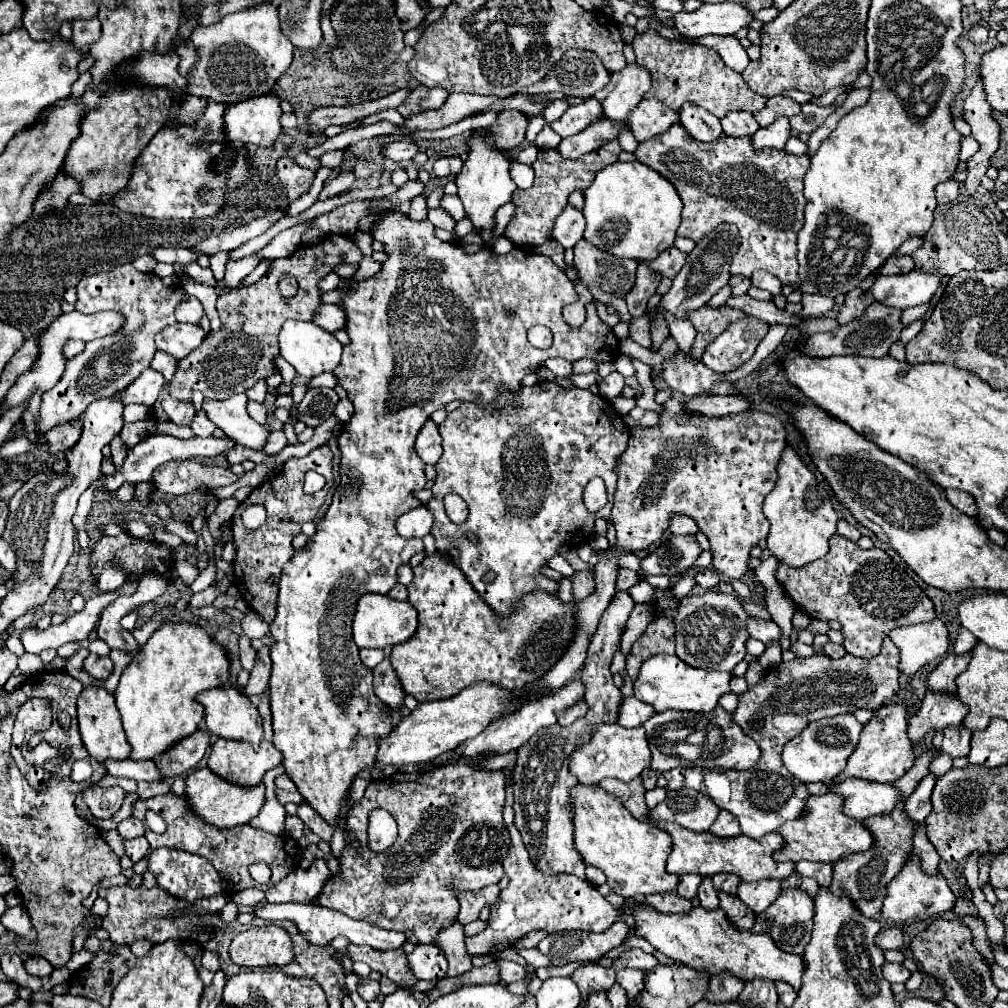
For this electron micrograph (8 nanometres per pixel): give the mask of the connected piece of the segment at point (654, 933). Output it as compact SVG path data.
M634 905L632 913L636 917L636 935L644 937L660 953L672 957L674 961L680 961L682 965L688 965L696 971L704 971L708 975L720 975L720 973L728 971L730 975L736 975L742 981L752 981L754 977L770 979L770 981L784 981L784 983L792 985L796 991L800 991L800 983L802 983L802 975L804 975L804 959L780 951L776 947L776 943L772 943L772 939L764 933L750 933L750 931L738 931L738 929L734 931L732 923L728 923L722 909L706 911L702 907L692 907L688 913L684 913L680 917L680 915L662 915L650 907Z

